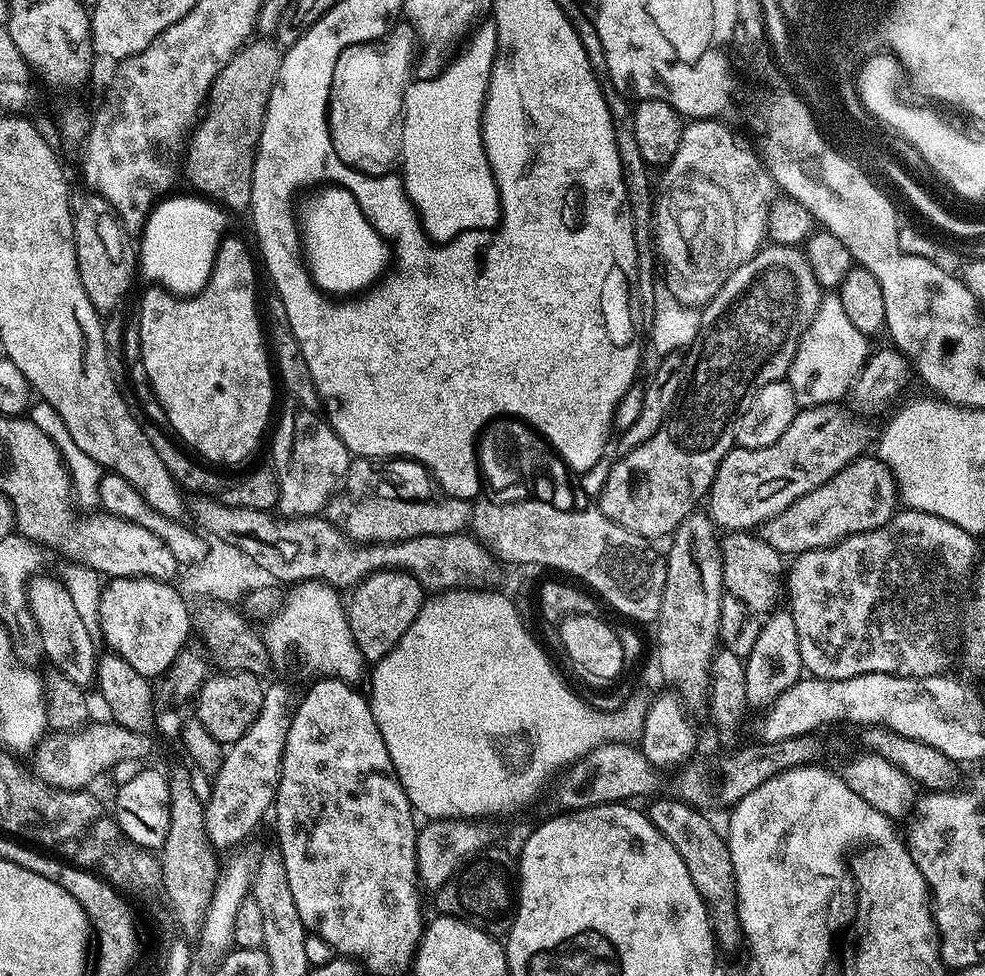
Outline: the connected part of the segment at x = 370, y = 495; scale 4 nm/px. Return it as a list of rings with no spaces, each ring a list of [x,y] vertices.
[[[356,458],[348,465],[348,473],[344,475],[344,483],[336,495],[328,501],[326,509],[327,519],[332,521],[333,526],[339,532],[350,537],[351,540],[359,540],[362,544],[394,544],[397,540],[409,540],[419,536],[454,536],[463,533],[472,523],[473,501],[454,498],[441,488],[440,483],[433,478],[431,472],[416,460],[405,458]]]

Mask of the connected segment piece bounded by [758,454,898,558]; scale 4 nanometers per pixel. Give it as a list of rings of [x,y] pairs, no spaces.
[[[861,454],[842,470],[838,470],[838,474],[834,474],[834,478],[830,478],[822,486],[810,490],[810,494],[806,494],[795,500],[790,506],[786,506],[786,510],[782,510],[782,514],[766,521],[758,534],[770,546],[774,546],[774,550],[778,550],[785,557],[795,558],[810,550],[832,548],[847,536],[878,530],[878,526],[890,522],[890,518],[895,516],[897,511],[898,487],[894,474],[886,466],[886,462],[880,460],[879,455]]]

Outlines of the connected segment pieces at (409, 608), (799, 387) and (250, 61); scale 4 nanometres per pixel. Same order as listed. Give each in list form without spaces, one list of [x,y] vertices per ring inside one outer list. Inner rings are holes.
[[[399,570],[375,572],[355,585],[352,594],[352,601],[349,599],[346,604],[350,630],[354,642],[358,642],[358,650],[368,662],[386,658],[386,654],[394,650],[402,634],[406,634],[414,618],[418,618],[420,607],[426,599],[425,589],[421,588],[420,583],[408,573]]]
[[[828,294],[821,299],[820,309],[802,334],[794,362],[787,374],[787,381],[796,395],[801,409],[832,406],[849,395],[856,376],[864,369],[864,361],[870,355],[869,337],[863,336],[846,318],[839,295]]]
[[[258,39],[260,40],[247,43],[218,74],[218,78],[208,91],[202,119],[191,129],[190,135],[187,137],[186,148],[188,144],[188,153],[184,156],[184,164],[182,160],[183,175],[184,172],[188,175],[189,182],[196,187],[193,189],[199,195],[223,206],[225,209],[231,210],[233,208],[234,211],[241,211],[242,213],[250,206],[256,147],[260,145],[266,106],[270,102],[270,90],[278,78],[282,59],[275,43],[269,42],[267,44],[264,41],[267,39]]]

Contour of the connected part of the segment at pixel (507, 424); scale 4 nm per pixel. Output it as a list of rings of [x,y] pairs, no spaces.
[[[502,416],[485,424],[484,431],[478,437],[476,462],[483,469],[482,476],[487,487],[489,484],[496,492],[509,488],[516,492],[512,494],[527,494],[531,499],[554,506],[554,510],[574,512],[578,507],[568,465],[544,437],[523,420]]]

